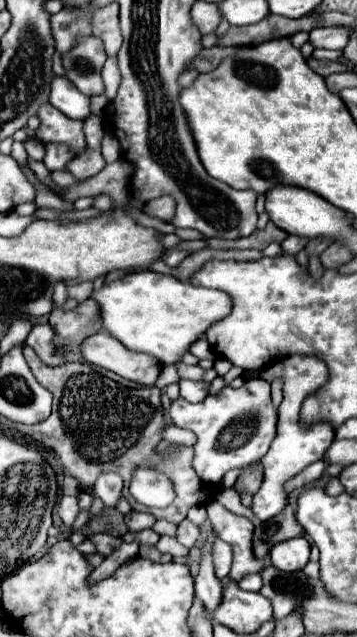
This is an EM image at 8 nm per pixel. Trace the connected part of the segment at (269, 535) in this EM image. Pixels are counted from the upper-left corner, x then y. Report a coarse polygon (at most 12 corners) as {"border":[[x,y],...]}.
{"border":[[287,505],[277,517],[255,527],[255,557],[267,557],[275,543],[303,535]]}

